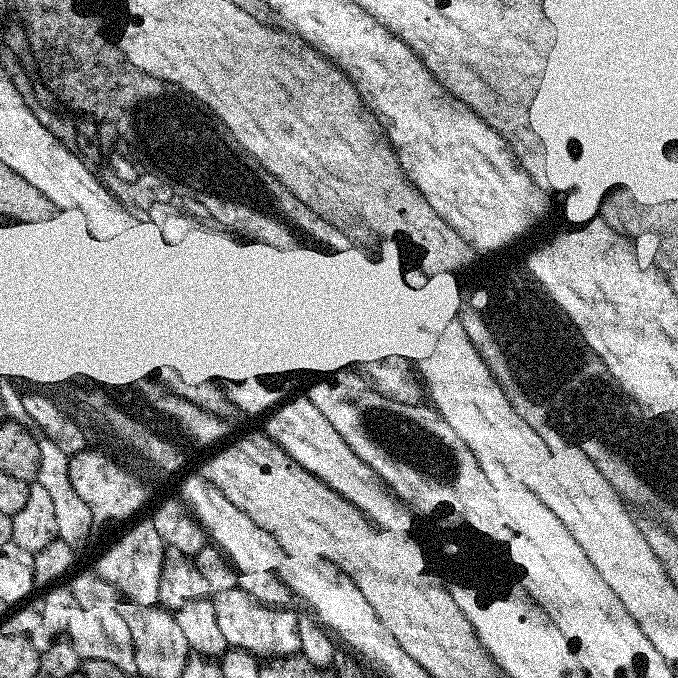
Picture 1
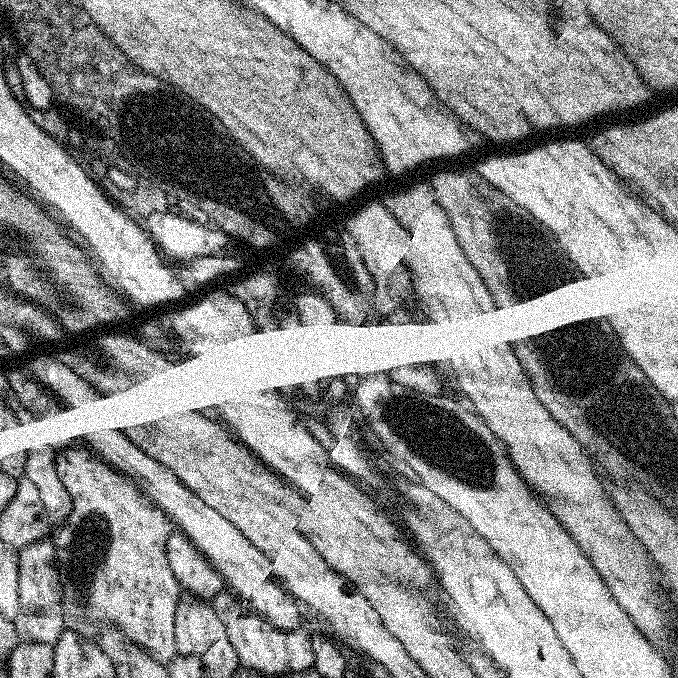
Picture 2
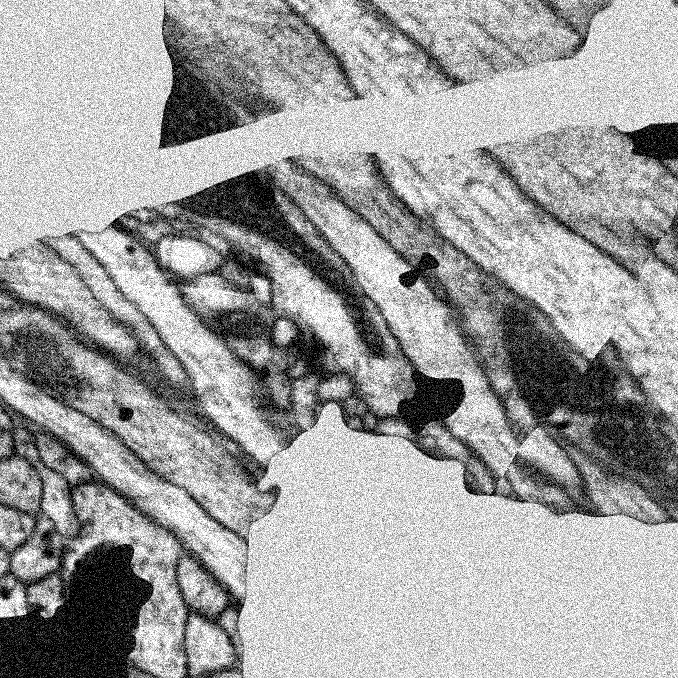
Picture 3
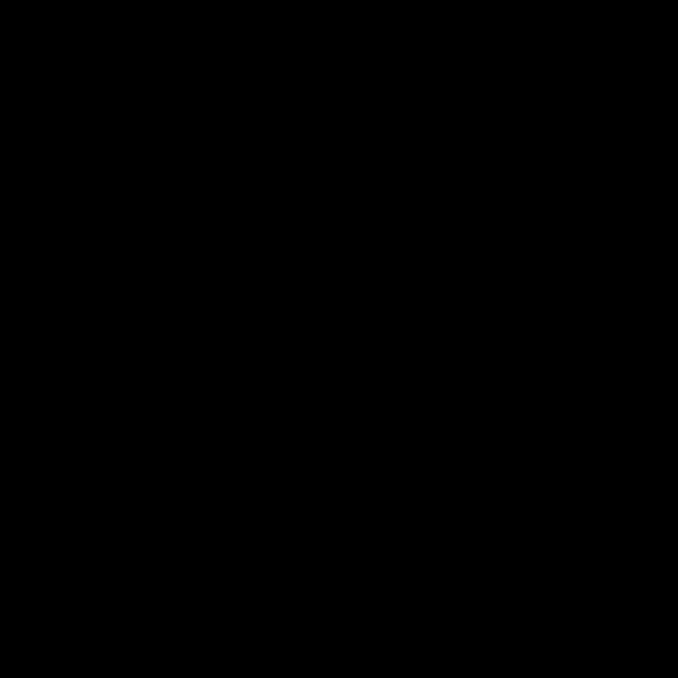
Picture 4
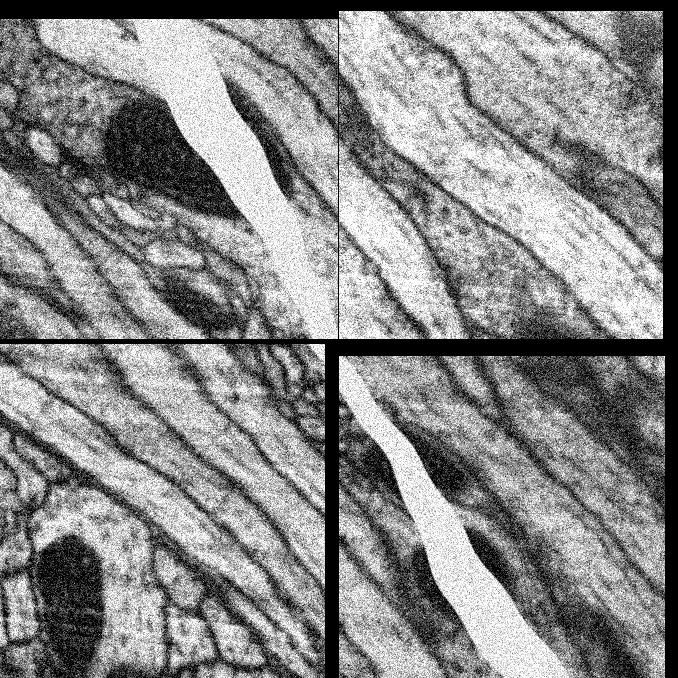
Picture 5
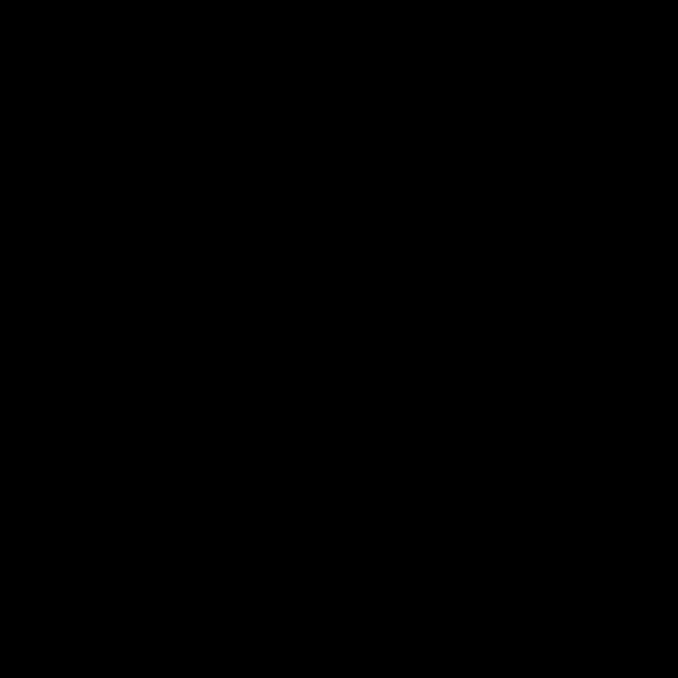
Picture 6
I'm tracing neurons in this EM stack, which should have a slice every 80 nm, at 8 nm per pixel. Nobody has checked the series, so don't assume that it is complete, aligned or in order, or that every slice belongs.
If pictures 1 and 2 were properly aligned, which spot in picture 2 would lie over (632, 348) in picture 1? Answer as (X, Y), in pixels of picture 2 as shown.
(671, 353)

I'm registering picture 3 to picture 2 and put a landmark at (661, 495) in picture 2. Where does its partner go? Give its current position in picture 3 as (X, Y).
(660, 508)

